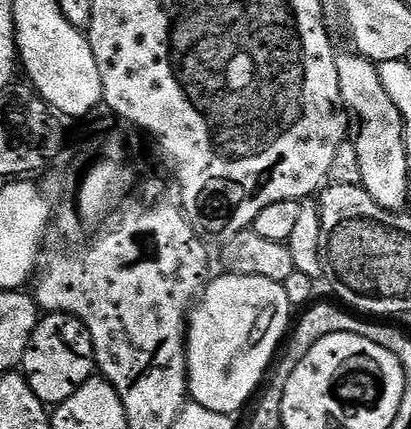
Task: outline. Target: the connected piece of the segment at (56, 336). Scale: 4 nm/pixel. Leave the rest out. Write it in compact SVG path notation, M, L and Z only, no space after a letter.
M49 312L41 315L36 324L34 334L30 338L30 346L26 346L26 354L22 371L30 390L45 406L55 406L66 402L78 386L93 379L96 359L90 342L90 334L78 318L68 316L65 312Z

